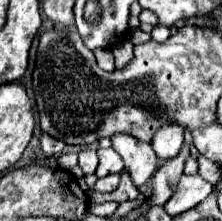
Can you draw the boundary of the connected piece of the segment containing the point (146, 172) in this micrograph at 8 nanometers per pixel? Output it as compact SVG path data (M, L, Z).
M116 134L110 140L114 144L114 150L124 160L124 172L130 176L136 188L142 188L158 170L158 158L152 146L140 144L134 138L128 138L128 134Z

